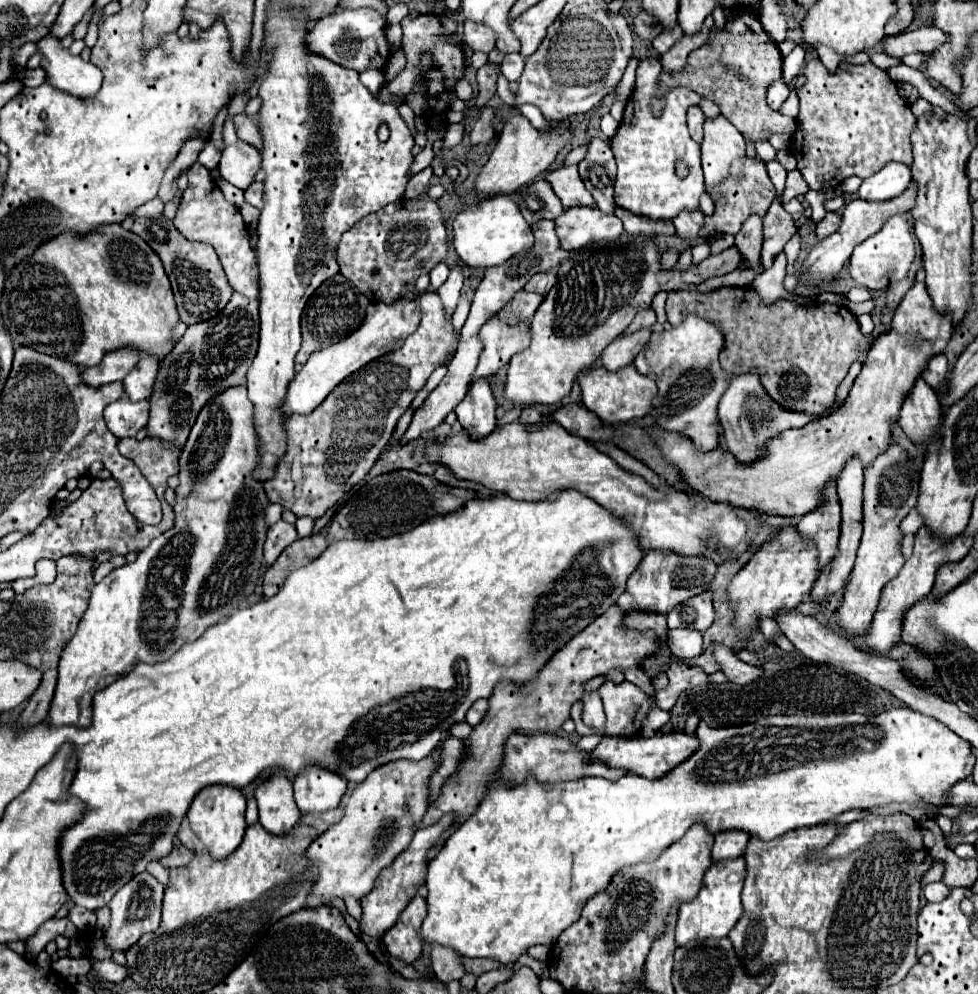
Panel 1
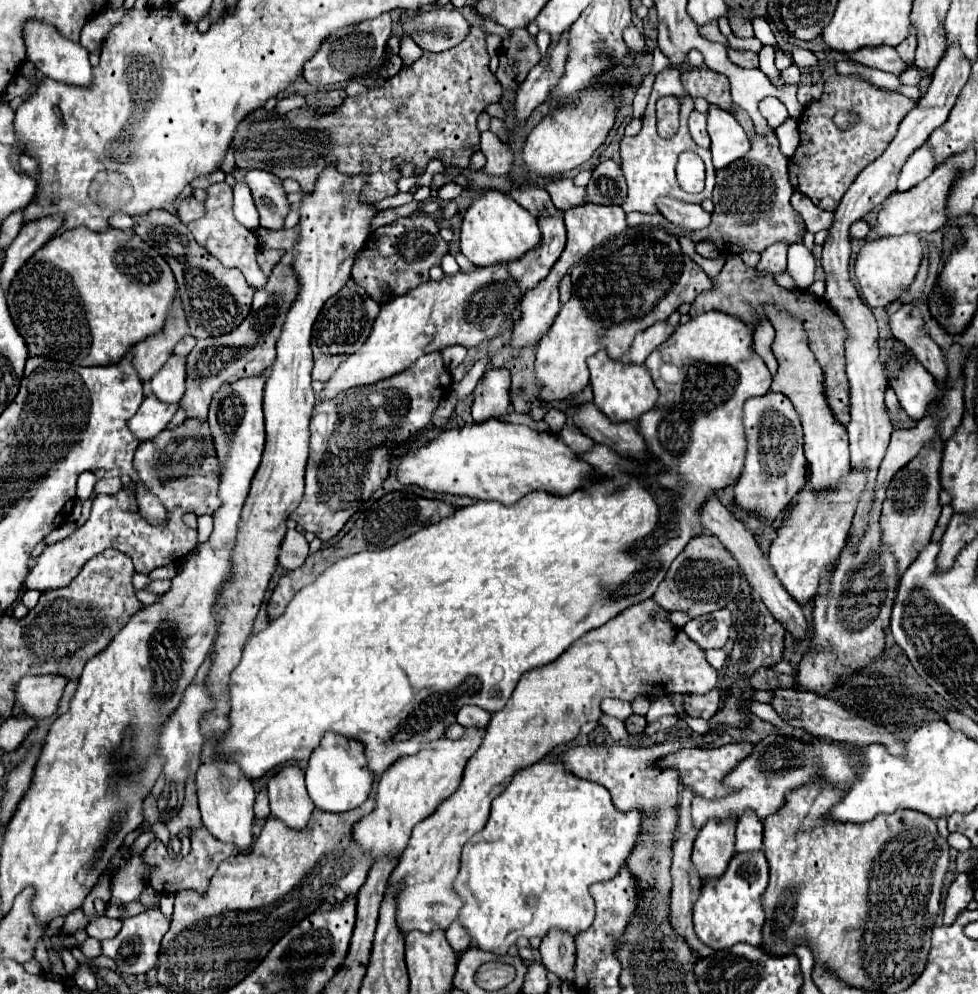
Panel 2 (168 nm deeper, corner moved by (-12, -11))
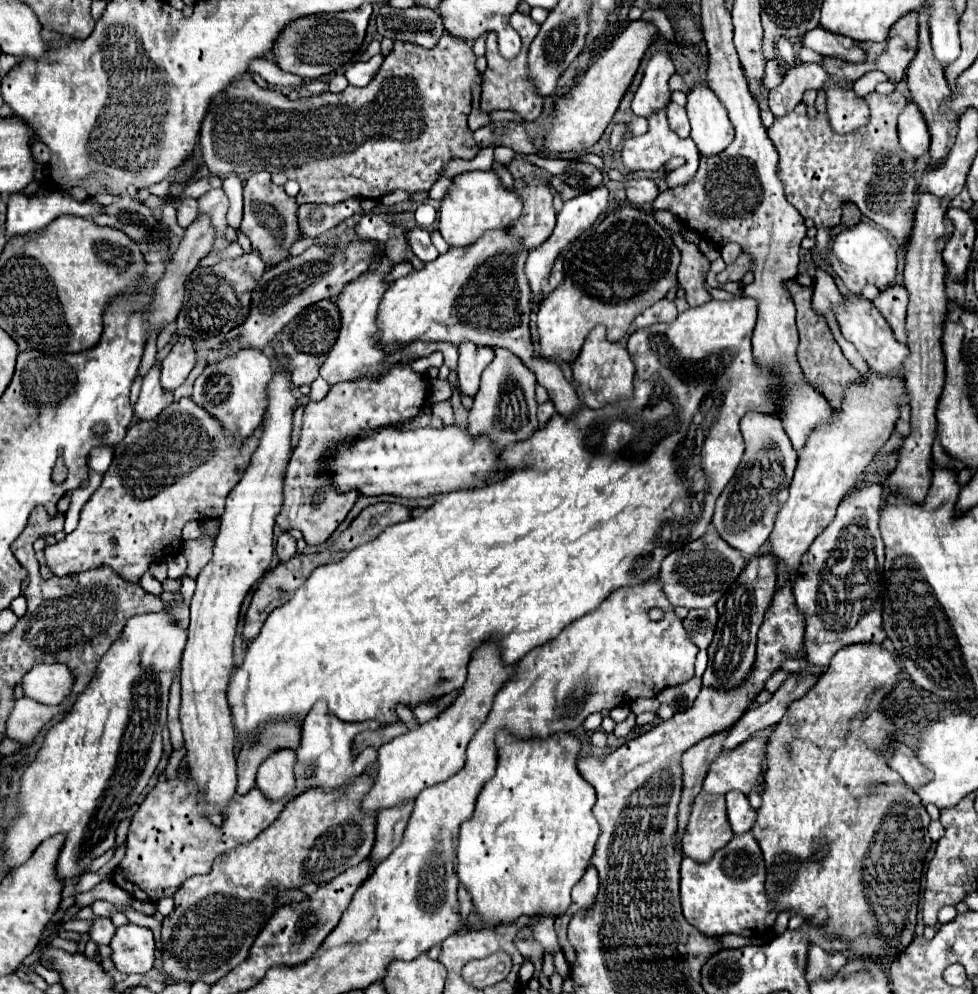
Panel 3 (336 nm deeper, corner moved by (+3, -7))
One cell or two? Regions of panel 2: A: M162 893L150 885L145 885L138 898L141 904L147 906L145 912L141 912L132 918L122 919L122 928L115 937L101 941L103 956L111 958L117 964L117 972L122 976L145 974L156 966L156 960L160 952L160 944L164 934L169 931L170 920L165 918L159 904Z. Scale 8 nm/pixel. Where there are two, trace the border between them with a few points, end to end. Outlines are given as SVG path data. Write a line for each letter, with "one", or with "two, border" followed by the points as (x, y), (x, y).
A: one

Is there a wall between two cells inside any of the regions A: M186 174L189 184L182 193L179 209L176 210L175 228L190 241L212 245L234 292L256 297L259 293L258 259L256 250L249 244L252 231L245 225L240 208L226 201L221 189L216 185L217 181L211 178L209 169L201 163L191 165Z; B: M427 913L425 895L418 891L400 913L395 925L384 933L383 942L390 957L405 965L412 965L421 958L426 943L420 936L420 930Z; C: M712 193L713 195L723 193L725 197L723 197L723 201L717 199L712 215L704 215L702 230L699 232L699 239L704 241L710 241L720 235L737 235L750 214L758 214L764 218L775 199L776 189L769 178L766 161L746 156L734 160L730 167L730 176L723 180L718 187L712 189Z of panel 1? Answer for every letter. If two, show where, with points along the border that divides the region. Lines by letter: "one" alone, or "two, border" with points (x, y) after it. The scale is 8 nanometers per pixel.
A: one
B: one
C: one

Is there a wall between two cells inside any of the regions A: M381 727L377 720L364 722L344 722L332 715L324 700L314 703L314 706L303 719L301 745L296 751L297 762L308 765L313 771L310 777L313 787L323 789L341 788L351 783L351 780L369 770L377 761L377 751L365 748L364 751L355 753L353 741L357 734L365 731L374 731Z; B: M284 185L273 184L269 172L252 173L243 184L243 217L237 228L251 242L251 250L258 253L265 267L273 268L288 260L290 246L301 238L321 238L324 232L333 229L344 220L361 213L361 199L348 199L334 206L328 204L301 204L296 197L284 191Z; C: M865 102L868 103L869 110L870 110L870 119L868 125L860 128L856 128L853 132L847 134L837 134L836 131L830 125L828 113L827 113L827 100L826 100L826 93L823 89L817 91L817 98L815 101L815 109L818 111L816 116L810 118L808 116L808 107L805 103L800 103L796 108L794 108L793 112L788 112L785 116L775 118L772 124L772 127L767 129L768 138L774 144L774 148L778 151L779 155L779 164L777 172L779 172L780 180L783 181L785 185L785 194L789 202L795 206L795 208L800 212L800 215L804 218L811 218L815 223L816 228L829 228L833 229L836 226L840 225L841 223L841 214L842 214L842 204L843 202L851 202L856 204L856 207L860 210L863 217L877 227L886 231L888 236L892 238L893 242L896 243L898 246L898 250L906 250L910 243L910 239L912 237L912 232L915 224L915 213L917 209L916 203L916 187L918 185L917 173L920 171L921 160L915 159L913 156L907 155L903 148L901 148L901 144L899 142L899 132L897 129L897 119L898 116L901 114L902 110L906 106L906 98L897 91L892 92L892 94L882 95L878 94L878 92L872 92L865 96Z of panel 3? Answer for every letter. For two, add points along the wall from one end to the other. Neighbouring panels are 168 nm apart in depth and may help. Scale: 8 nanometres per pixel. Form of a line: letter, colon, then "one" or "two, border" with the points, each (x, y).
A: one
B: two, border (299, 205), (296, 213), (301, 237)
C: one

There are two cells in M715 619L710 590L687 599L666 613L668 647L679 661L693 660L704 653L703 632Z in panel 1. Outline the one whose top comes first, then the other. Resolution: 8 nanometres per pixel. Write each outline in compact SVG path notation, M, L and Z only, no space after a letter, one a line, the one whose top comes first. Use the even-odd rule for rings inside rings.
M710 590L704 591L691 599L687 599L671 612L666 613L668 630L691 628L704 632L713 625L715 610Z
M691 628L667 632L668 647L679 661L693 660L704 653L703 632Z

